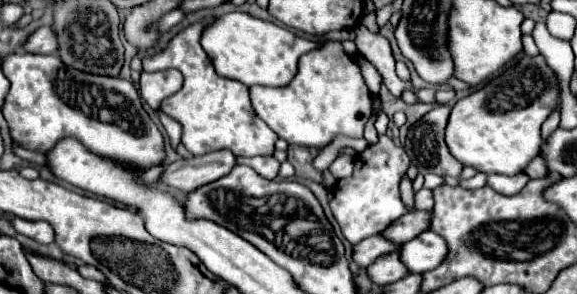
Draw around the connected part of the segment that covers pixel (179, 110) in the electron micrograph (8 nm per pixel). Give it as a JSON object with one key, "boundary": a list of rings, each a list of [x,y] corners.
{"boundary":[[[206,16],[204,20],[190,24],[188,28],[178,32],[162,52],[146,56],[142,60],[142,70],[156,72],[166,68],[178,68],[182,72],[182,90],[166,98],[160,104],[160,110],[182,124],[182,144],[194,156],[222,148],[234,152],[236,156],[268,156],[274,152],[274,142],[278,140],[278,136],[268,126],[260,126],[254,118],[254,108],[250,104],[250,88],[237,80],[218,76],[212,66],[212,60],[200,46],[202,32],[214,22],[216,16]]]}

